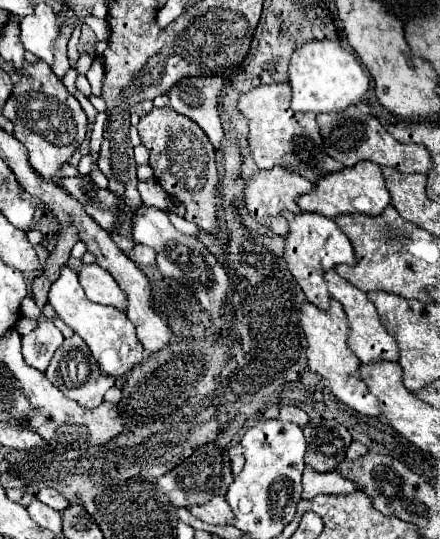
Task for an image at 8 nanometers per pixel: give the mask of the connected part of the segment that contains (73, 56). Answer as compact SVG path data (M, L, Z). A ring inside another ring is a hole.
M77 26L71 35L71 38L67 45L67 56L70 63L71 68L76 66L76 63L79 59L79 53L77 51L76 42L80 37L80 26Z

